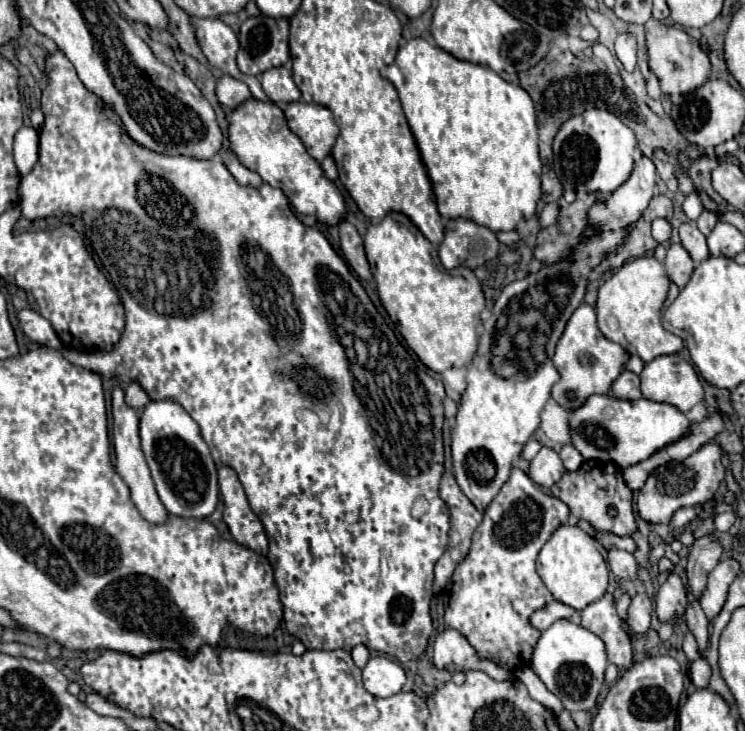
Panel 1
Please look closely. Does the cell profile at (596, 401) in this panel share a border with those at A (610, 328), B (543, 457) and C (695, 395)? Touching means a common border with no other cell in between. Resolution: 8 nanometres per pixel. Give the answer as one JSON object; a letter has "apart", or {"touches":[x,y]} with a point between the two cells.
{"A":"apart","B":"apart","C":{"touches":[665,402]}}

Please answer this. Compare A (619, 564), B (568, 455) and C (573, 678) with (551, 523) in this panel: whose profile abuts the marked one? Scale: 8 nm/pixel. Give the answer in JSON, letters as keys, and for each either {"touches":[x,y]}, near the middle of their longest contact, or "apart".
{"A":"apart","B":"apart","C":{"touches":[534,648]}}

